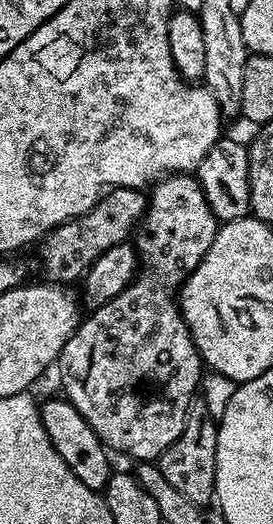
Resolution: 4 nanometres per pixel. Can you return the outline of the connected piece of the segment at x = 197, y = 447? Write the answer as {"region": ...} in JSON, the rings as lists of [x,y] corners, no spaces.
{"region":[[[200,397],[194,398],[189,405],[189,412],[183,425],[183,433],[169,448],[161,454],[159,466],[163,477],[178,493],[183,493],[187,501],[195,501],[195,505],[208,507],[214,502],[217,494],[215,473],[217,472],[217,429],[218,420],[207,413],[207,405]]]}

